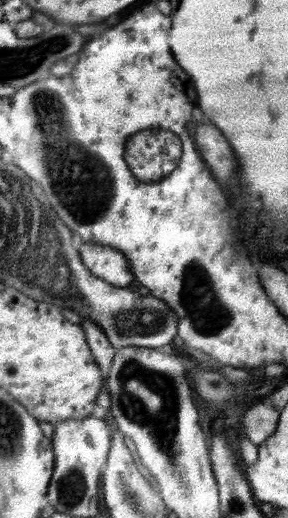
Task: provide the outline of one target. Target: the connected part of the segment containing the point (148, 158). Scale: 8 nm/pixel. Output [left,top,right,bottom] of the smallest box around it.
[124,128,182,183]

